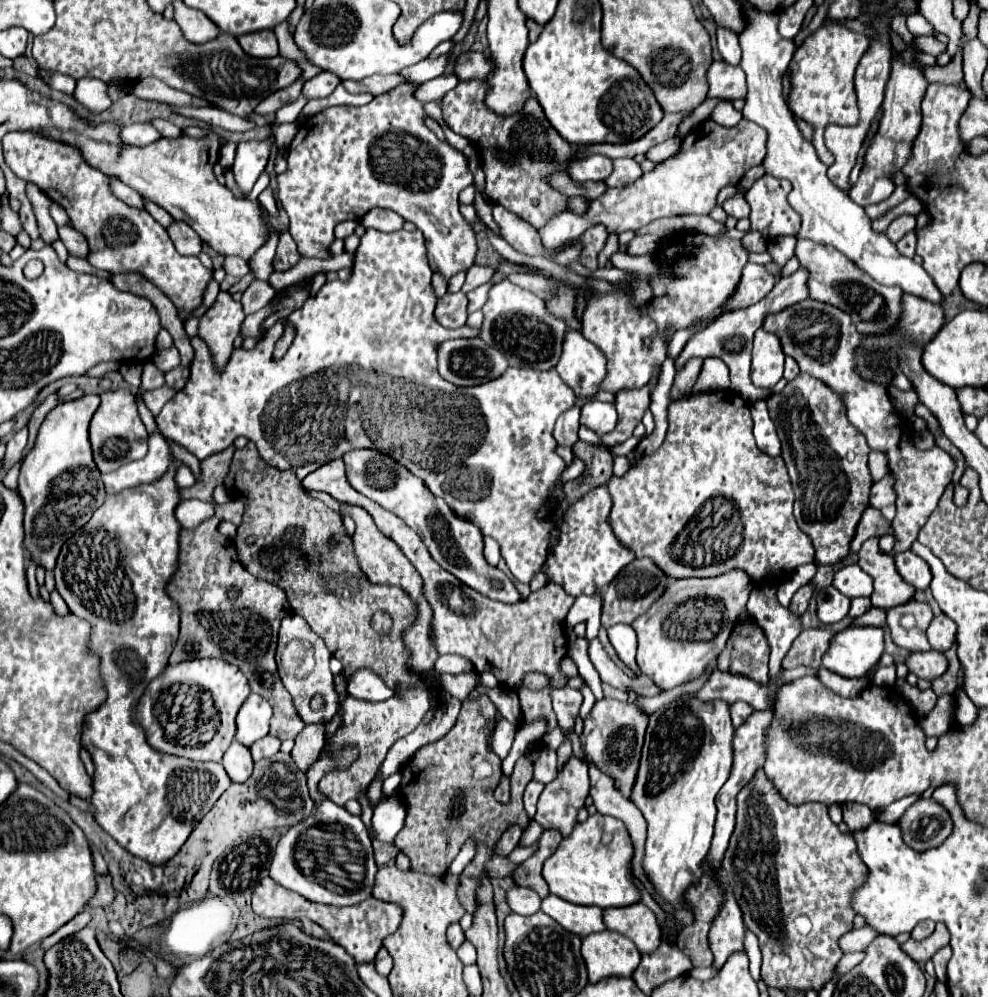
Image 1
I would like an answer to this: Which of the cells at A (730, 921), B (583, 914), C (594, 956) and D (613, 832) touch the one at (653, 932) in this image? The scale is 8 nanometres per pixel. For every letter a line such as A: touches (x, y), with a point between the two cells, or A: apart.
A: apart
B: touches (603, 920)
C: touches (627, 937)
D: touches (622, 906)

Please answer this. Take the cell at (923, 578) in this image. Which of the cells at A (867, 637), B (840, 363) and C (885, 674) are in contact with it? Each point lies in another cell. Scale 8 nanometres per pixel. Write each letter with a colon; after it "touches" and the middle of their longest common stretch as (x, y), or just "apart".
A: apart
B: touches (901, 551)
C: apart

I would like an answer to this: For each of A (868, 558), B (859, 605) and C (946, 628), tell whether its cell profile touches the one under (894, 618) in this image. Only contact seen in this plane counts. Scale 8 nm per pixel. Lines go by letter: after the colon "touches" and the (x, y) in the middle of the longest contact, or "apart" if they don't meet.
A: touches (899, 604)
B: apart
C: touches (926, 633)

